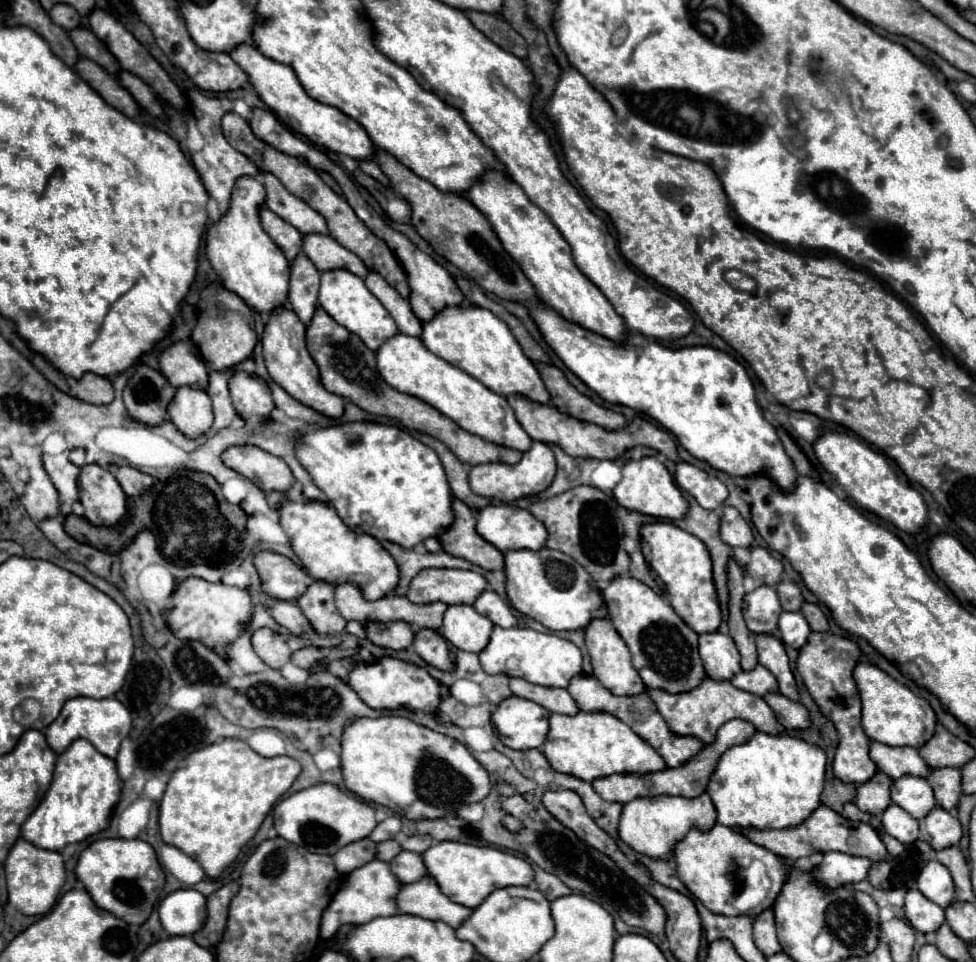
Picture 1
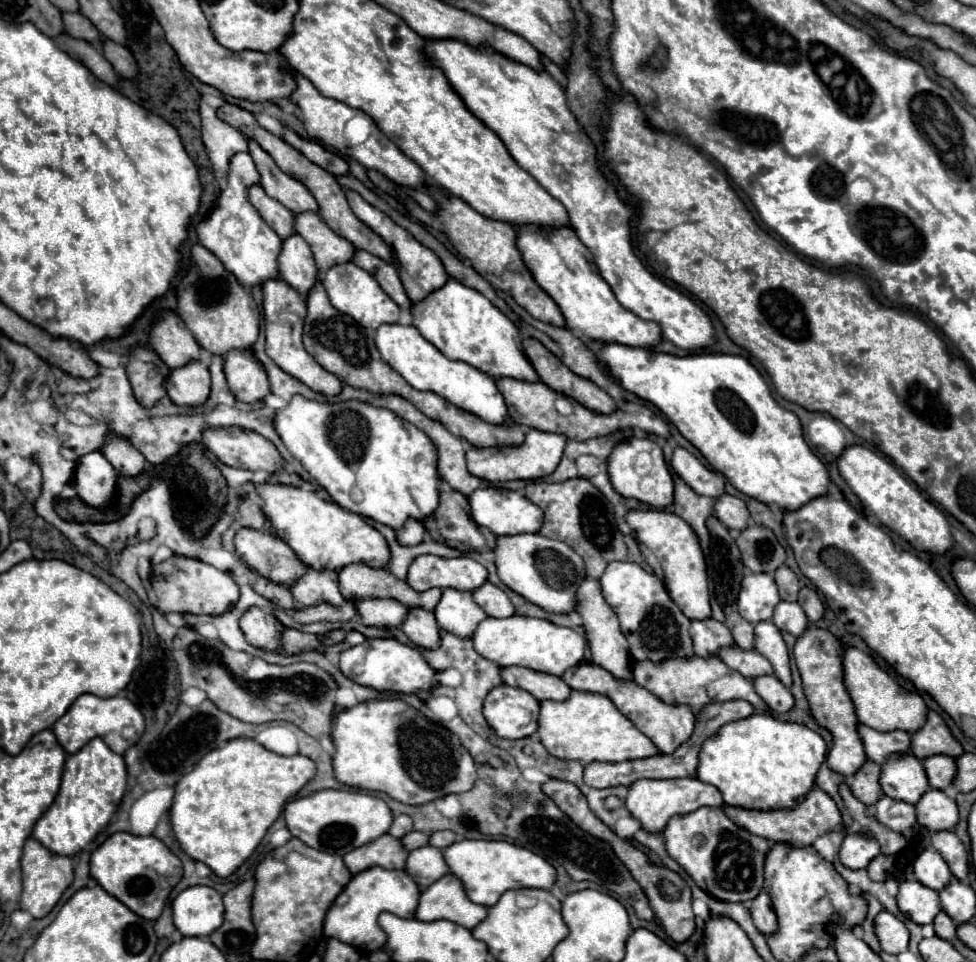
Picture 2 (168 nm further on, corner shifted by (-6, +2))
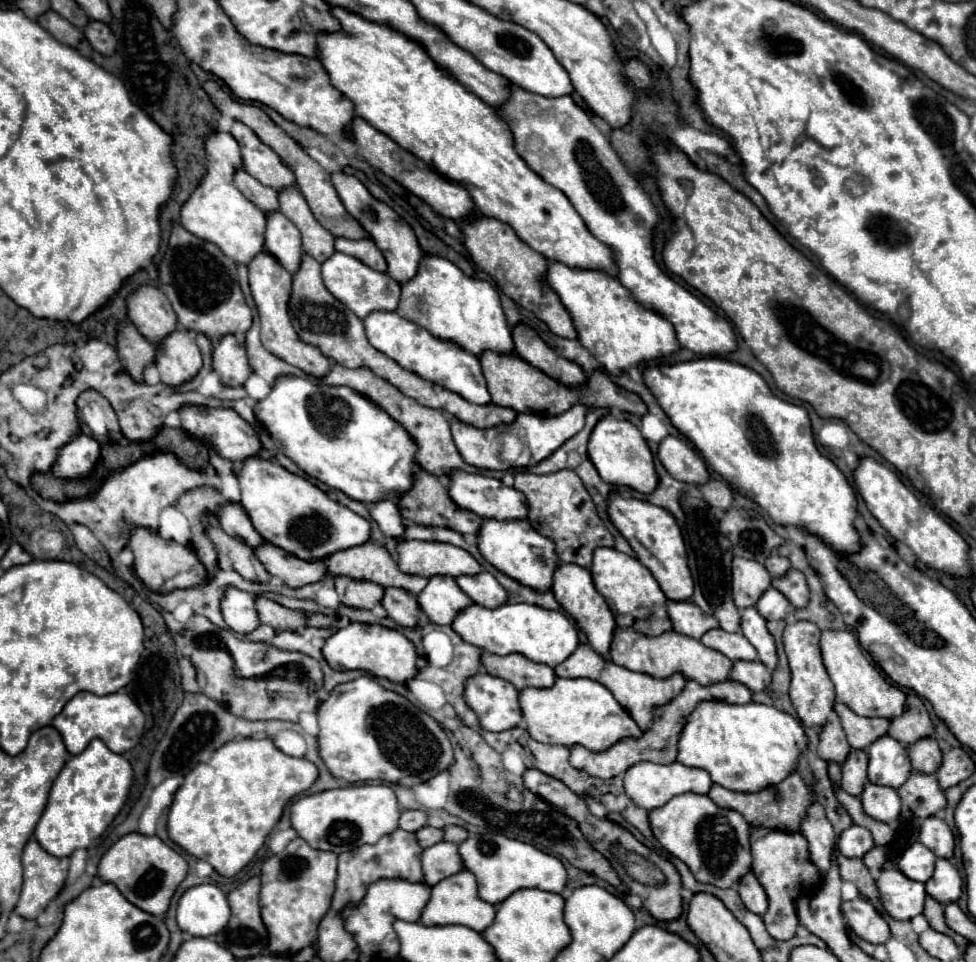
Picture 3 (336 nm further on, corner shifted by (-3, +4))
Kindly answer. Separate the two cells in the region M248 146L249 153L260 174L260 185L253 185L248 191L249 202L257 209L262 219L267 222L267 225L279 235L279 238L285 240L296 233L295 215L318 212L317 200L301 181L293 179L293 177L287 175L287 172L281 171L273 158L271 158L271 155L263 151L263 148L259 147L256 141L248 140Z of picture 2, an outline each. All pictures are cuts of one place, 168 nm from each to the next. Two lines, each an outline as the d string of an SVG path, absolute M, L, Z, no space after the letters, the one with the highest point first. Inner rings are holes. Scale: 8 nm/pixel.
M248 140L249 153L260 174L260 187L268 197L279 201L291 213L318 212L315 197L301 181L293 179L287 172L281 171L269 153L263 151L256 141Z
M253 185L249 189L248 199L262 219L267 222L267 225L279 235L280 239L285 240L296 233L295 214L291 213L279 201L268 197L260 185Z

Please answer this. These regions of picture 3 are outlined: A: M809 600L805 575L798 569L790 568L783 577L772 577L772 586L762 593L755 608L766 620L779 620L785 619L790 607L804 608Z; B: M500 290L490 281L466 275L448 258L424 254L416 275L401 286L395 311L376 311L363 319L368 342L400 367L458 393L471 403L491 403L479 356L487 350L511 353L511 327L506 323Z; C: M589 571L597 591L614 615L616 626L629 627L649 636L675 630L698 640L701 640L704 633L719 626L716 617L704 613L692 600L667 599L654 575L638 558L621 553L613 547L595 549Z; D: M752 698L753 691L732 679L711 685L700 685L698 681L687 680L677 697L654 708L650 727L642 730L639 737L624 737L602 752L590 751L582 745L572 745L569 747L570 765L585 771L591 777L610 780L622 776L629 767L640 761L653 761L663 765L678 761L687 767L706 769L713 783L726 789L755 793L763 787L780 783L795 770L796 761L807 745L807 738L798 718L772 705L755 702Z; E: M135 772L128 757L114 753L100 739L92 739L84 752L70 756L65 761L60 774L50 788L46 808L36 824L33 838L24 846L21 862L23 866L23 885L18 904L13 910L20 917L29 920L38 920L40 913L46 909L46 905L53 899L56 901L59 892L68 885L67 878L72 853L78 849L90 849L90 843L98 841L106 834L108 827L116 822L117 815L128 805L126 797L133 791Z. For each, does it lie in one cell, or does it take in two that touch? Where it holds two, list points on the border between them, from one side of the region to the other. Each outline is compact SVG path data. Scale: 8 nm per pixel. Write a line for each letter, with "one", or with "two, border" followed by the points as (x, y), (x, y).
A: two, border (771, 586), (782, 595), (791, 606)
B: two, border (395, 312), (423, 326), (436, 336), (452, 340), (478, 356)
C: two, border (667, 599), (667, 616), (673, 629)
D: two, border (752, 699), (742, 704), (715, 698), (701, 700), (684, 719), (676, 743), (676, 760)
E: two, border (33, 838), (47, 852), (54, 856), (67, 857)

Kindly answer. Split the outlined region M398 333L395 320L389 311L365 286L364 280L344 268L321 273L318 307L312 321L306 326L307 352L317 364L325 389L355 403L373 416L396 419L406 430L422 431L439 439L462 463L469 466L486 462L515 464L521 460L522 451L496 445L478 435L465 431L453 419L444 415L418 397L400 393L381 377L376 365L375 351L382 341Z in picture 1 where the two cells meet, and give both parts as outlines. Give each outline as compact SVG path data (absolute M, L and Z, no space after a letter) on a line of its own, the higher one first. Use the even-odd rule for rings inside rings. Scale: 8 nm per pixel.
M337 268L321 273L318 306L322 307L339 325L345 326L351 333L356 333L361 340L375 352L382 341L398 333L395 320L389 311L365 286L364 280L344 268Z
M320 306L315 308L312 321L306 326L305 339L307 352L319 369L322 385L329 392L342 397L346 402L355 403L364 411L372 413L373 416L396 419L408 431L416 430L432 435L444 443L462 463L467 463L469 466L486 462L515 464L521 460L522 451L496 445L492 441L469 433L429 403L425 403L413 395L400 393L397 389L393 389L393 386L389 386L377 369L375 352L369 349L356 333L351 333L345 326L339 325Z

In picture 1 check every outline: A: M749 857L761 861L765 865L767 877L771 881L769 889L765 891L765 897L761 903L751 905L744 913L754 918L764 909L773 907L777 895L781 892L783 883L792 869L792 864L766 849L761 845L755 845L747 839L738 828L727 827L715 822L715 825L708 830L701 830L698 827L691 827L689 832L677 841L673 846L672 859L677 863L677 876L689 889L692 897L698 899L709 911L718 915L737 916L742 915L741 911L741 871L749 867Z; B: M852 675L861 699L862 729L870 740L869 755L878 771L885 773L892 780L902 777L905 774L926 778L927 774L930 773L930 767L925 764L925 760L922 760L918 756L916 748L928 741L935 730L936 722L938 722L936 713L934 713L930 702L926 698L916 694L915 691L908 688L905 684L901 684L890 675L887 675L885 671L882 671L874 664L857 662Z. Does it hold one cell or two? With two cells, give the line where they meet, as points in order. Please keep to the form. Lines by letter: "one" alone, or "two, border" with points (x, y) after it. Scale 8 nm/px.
A: one
B: two, border (870, 740), (878, 740), (893, 746), (907, 745), (915, 748)

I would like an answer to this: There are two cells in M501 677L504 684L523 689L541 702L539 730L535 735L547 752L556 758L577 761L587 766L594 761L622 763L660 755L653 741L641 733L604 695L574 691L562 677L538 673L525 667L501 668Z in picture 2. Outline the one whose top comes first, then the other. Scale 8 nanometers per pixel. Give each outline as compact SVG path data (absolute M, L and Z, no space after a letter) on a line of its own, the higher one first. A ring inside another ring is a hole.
M525 667L501 668L501 677L504 684L523 689L539 701L566 701L572 692L562 677L538 673Z
M572 690L566 701L540 701L539 730L536 732L547 752L556 758L577 761L587 766L594 761L622 763L660 755L647 735L625 717L611 699L604 695Z

